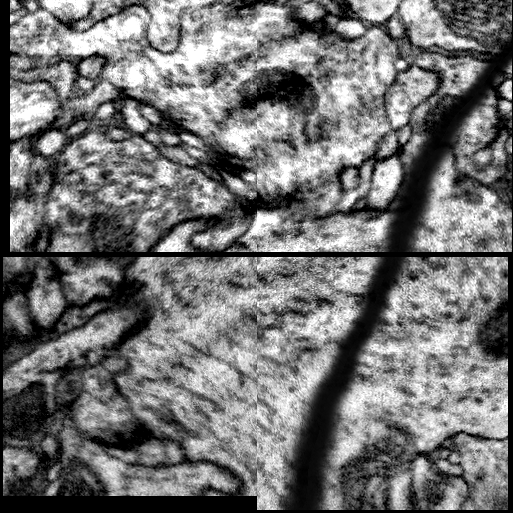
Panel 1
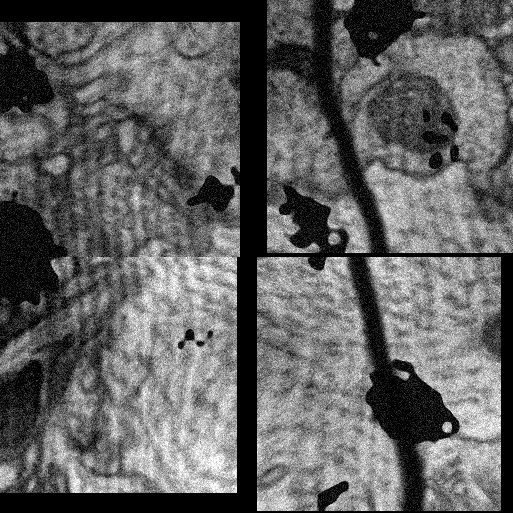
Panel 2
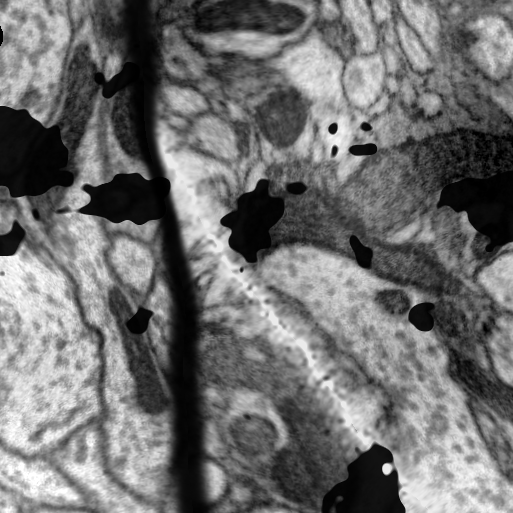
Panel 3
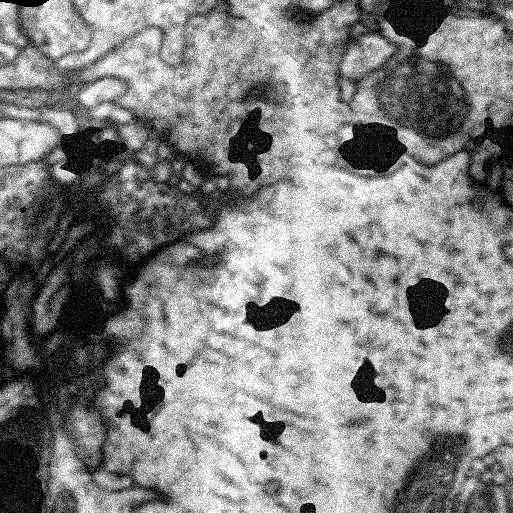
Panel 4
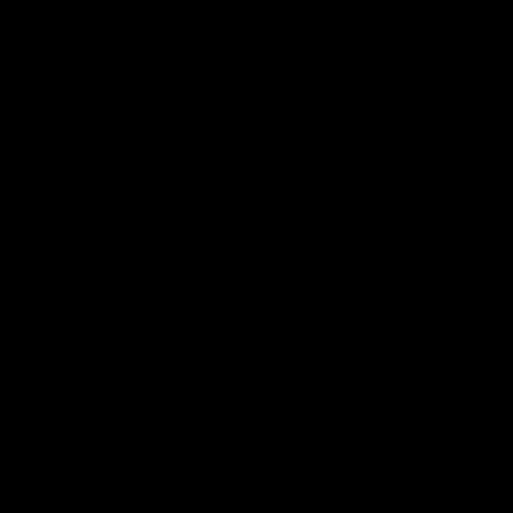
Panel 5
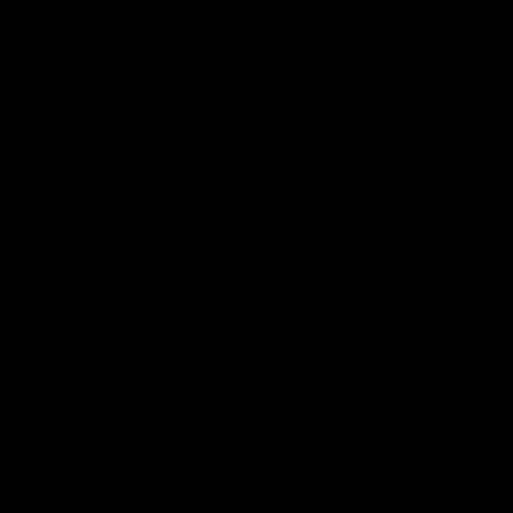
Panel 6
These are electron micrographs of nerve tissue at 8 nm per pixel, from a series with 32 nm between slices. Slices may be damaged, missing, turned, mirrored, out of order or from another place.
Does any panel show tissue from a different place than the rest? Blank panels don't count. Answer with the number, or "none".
3

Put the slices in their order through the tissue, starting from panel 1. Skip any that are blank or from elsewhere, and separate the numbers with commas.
1, 2, 4

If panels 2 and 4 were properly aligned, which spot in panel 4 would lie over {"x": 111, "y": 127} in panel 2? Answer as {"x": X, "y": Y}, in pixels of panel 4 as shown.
{"x": 119, "y": 130}

